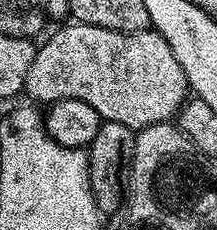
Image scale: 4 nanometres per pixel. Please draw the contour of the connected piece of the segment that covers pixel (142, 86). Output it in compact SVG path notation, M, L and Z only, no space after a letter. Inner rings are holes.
M65 22L58 28L61 28L58 32L48 33L49 41L38 47L35 62L31 62L31 70L27 70L24 95L38 100L33 102L48 106L56 100L75 98L87 102L91 110L99 113L102 121L123 122L123 126L134 130L172 121L181 111L191 89L183 74L183 66L179 66L175 54L171 54L171 46L167 46L157 31L116 32L76 22Z

